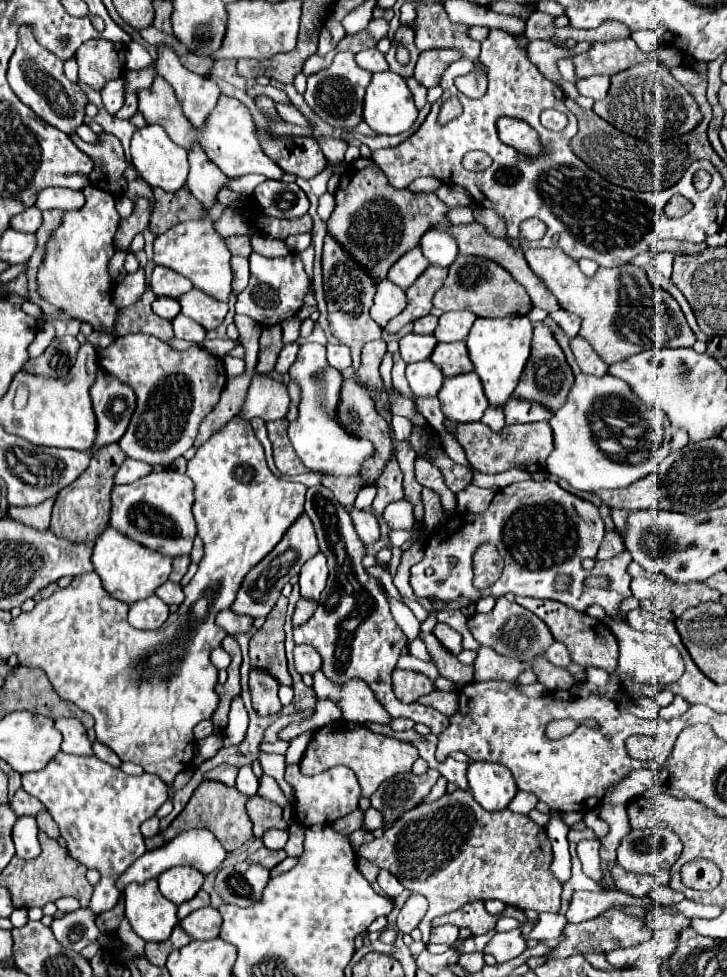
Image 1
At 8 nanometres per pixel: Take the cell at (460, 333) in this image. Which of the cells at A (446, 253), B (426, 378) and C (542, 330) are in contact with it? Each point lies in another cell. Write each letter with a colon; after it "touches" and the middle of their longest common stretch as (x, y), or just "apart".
A: apart
B: apart
C: apart

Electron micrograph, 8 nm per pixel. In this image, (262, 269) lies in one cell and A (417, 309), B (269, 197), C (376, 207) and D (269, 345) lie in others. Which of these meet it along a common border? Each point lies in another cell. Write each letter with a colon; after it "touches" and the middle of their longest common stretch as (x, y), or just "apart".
A: apart
B: apart
C: apart
D: touches (271, 325)

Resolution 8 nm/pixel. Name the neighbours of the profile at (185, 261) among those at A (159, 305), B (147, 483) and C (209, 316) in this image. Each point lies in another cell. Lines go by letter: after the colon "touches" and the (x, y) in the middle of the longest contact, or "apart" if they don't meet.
A: apart
B: apart
C: touches (209, 294)

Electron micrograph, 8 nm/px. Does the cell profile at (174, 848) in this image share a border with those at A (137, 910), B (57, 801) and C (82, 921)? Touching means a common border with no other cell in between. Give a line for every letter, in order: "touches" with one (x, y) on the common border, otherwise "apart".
A: touches (139, 882)
B: touches (126, 870)
C: apart

